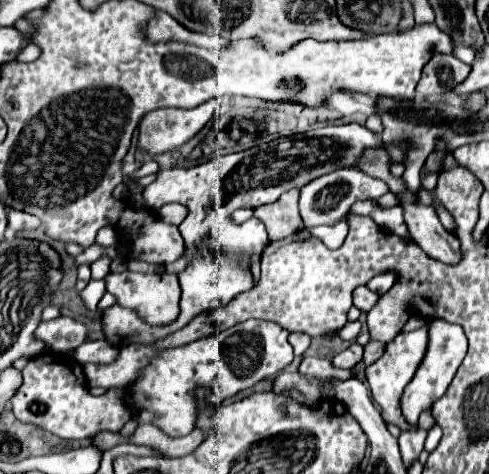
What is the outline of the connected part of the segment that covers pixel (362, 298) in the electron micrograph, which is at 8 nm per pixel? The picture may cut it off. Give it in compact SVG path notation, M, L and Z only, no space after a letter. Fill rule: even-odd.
M358 286L354 290L354 306L358 306L362 312L368 312L376 300L378 300L378 296L372 290L368 290L366 286Z

